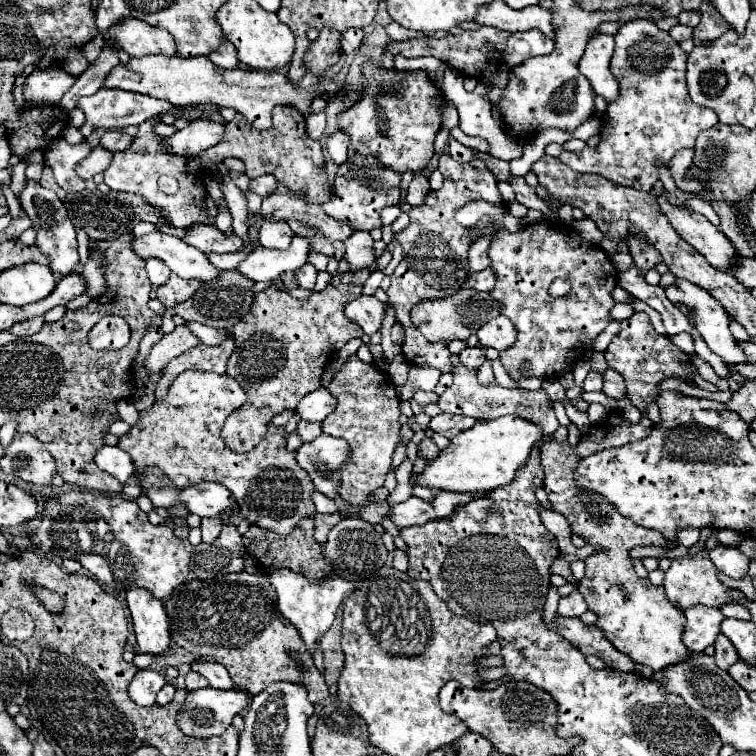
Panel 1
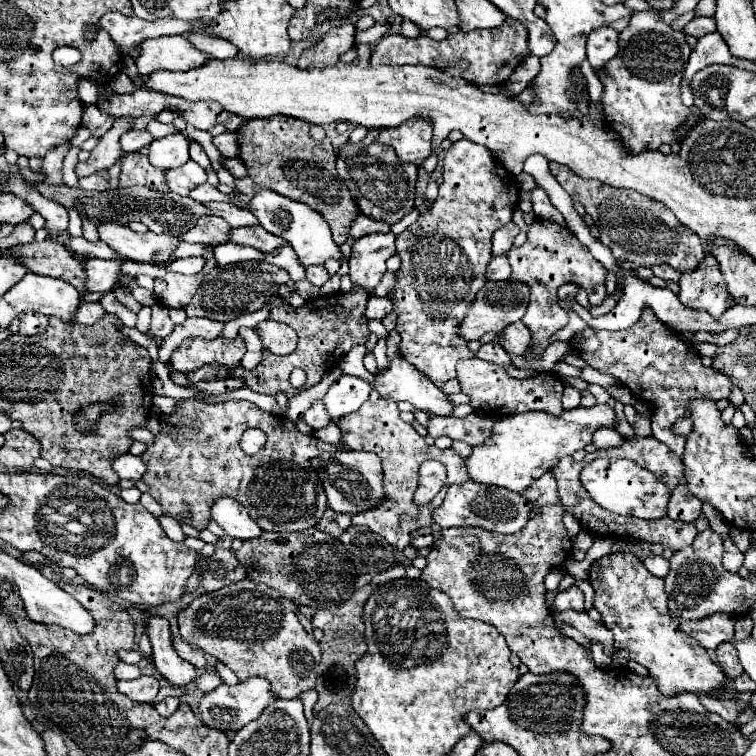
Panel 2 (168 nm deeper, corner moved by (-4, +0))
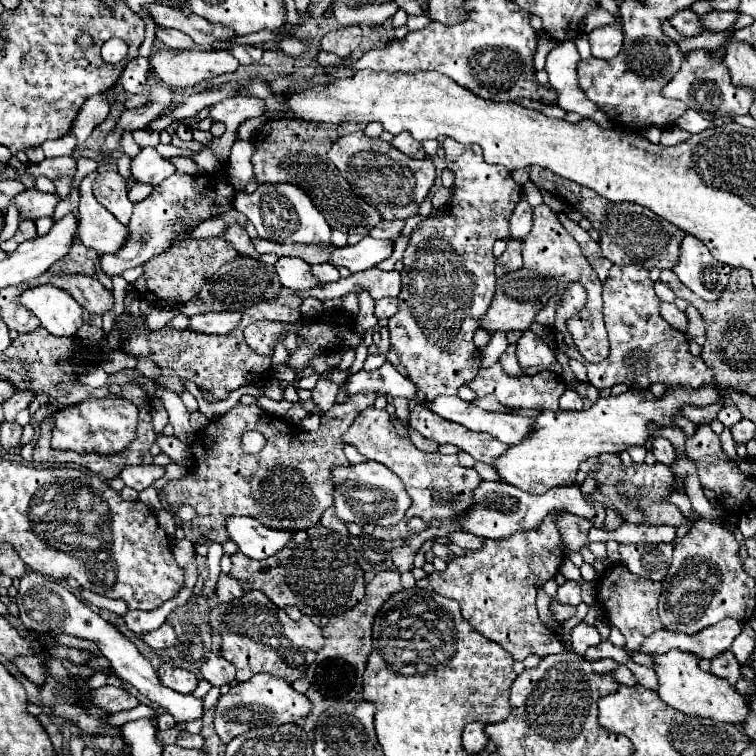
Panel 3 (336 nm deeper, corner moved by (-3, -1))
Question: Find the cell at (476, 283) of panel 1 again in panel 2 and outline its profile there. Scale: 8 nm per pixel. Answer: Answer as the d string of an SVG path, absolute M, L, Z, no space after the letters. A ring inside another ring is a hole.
M497 255L491 259L487 267L487 277L489 281L505 281L511 277L511 267L507 261L507 255Z

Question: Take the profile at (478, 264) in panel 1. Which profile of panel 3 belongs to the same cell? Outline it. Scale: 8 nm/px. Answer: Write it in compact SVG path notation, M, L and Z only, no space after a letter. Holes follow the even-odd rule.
M520 200L510 216L510 236L514 240L524 238L532 228L532 206L526 200Z

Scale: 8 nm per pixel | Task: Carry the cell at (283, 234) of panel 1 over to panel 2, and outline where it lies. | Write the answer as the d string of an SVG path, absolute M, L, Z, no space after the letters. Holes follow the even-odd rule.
M287 243L285 247L269 253L269 255L265 257L265 261L273 263L273 265L277 265L277 267L283 267L293 281L305 279L305 267L299 263L299 257L297 257L297 253L293 251L293 247L291 247L289 243Z

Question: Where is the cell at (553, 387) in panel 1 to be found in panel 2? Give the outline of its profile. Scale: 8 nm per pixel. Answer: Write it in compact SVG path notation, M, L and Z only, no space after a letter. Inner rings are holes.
M565 387L563 391L563 409L575 409L581 403L581 393L575 387Z

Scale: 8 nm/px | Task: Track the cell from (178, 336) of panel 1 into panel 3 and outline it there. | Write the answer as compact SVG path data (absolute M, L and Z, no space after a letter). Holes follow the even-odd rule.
M206 312L190 316L188 330L202 334L228 334L238 326L238 312Z

